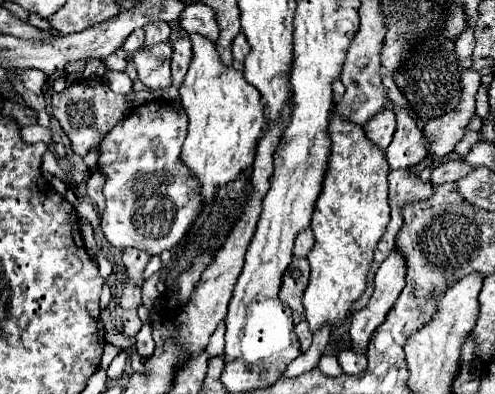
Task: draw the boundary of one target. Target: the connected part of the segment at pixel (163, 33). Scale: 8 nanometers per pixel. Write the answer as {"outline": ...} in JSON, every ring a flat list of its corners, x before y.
{"outline":[[152,22,148,24,148,28,144,28,144,32,146,32,146,40,142,48,152,48,170,38,170,26,166,22]]}

